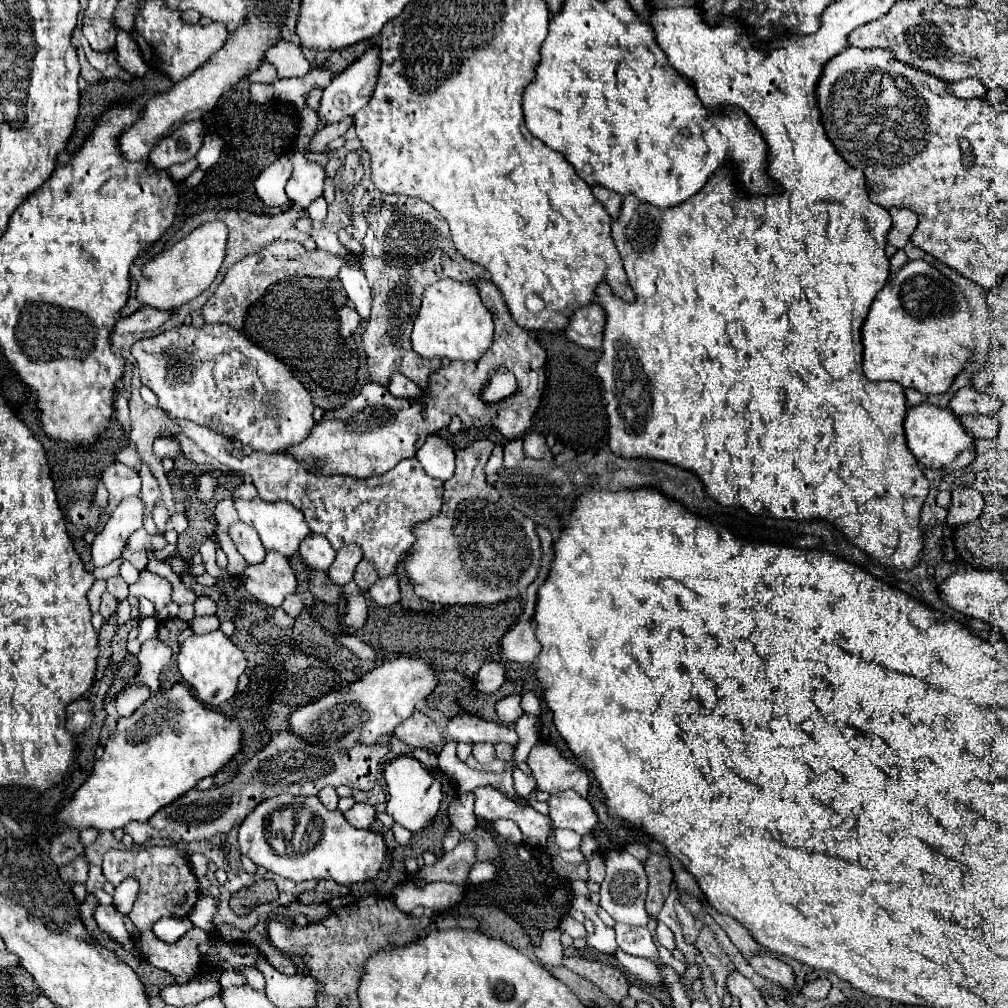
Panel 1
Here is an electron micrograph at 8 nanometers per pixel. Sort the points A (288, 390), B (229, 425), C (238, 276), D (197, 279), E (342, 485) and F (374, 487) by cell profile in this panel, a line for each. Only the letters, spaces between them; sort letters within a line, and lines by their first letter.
A B
C
D
E F

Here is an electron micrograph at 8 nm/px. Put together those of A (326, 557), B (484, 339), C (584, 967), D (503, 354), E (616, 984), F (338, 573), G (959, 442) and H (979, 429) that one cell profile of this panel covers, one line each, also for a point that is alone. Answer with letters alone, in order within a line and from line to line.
A
B
C E
D
F
G
H

